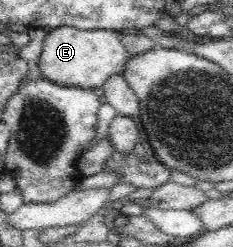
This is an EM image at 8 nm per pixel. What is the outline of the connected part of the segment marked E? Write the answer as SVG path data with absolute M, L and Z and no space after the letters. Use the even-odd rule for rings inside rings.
M60 26L45 35L40 55L42 76L56 85L78 85L82 89L100 87L115 74L122 74L130 58L123 46L122 30L84 31L72 26Z

